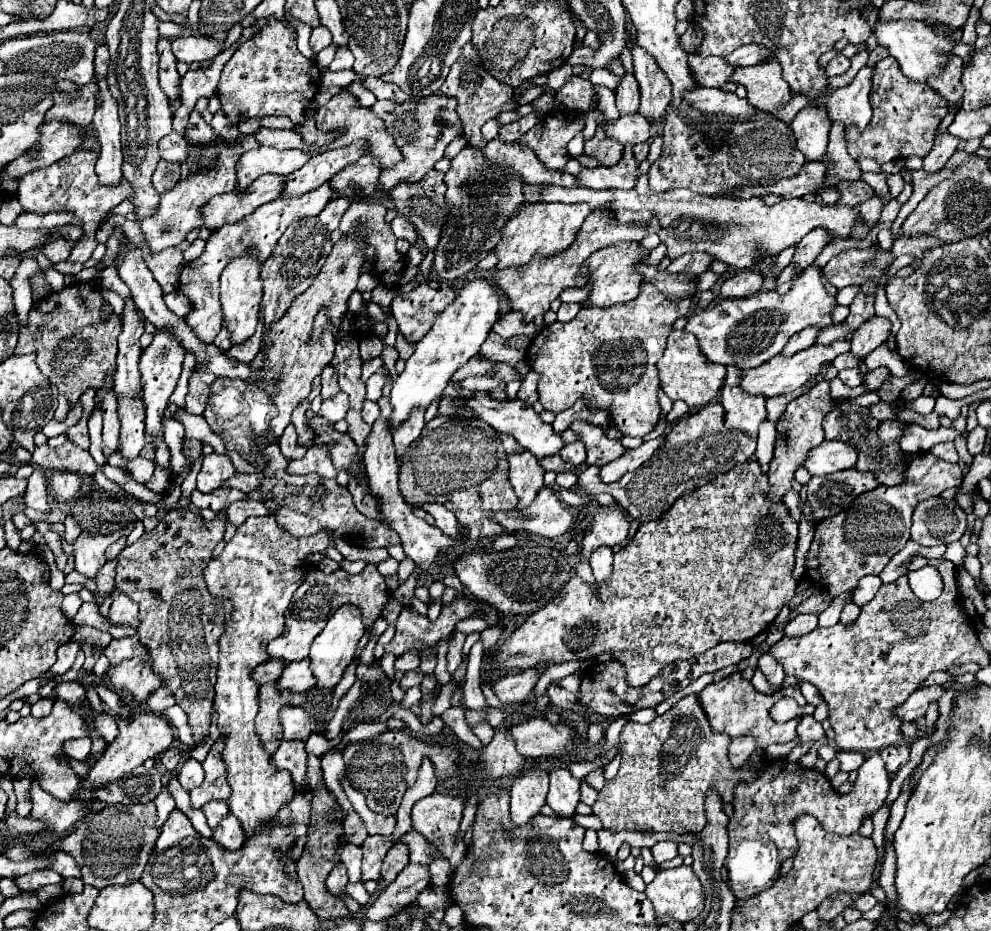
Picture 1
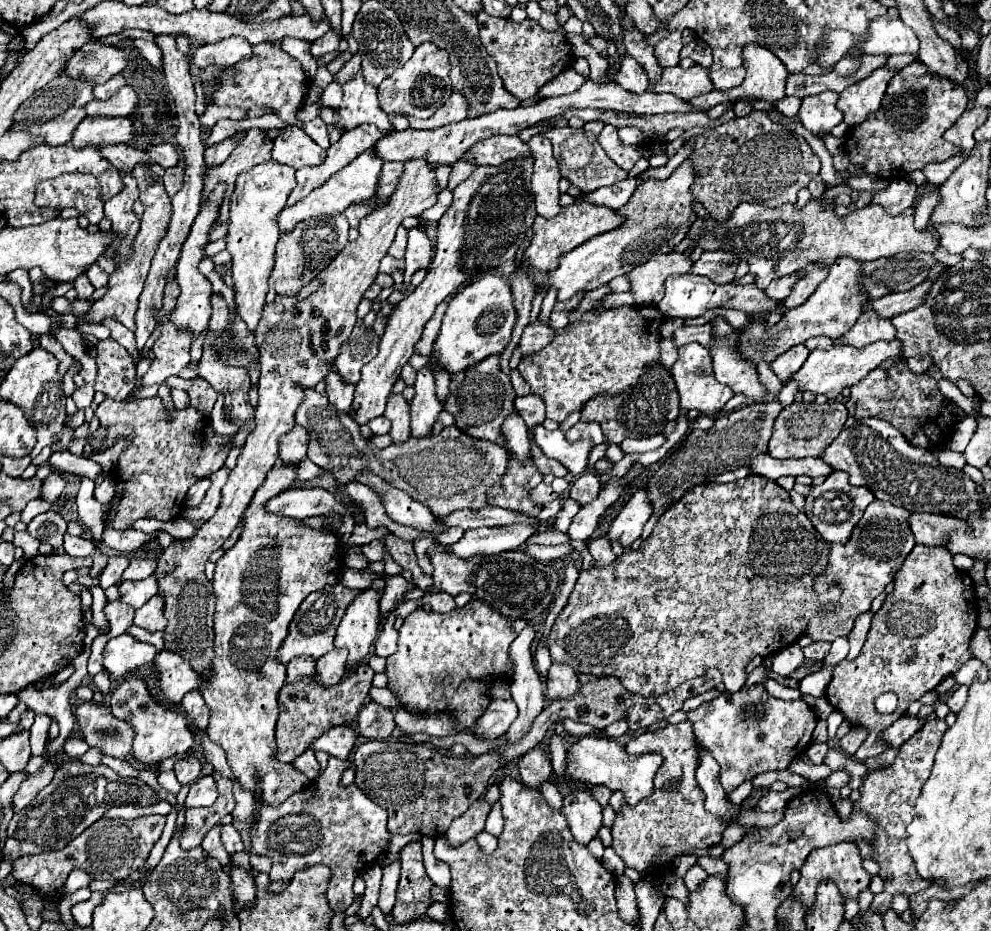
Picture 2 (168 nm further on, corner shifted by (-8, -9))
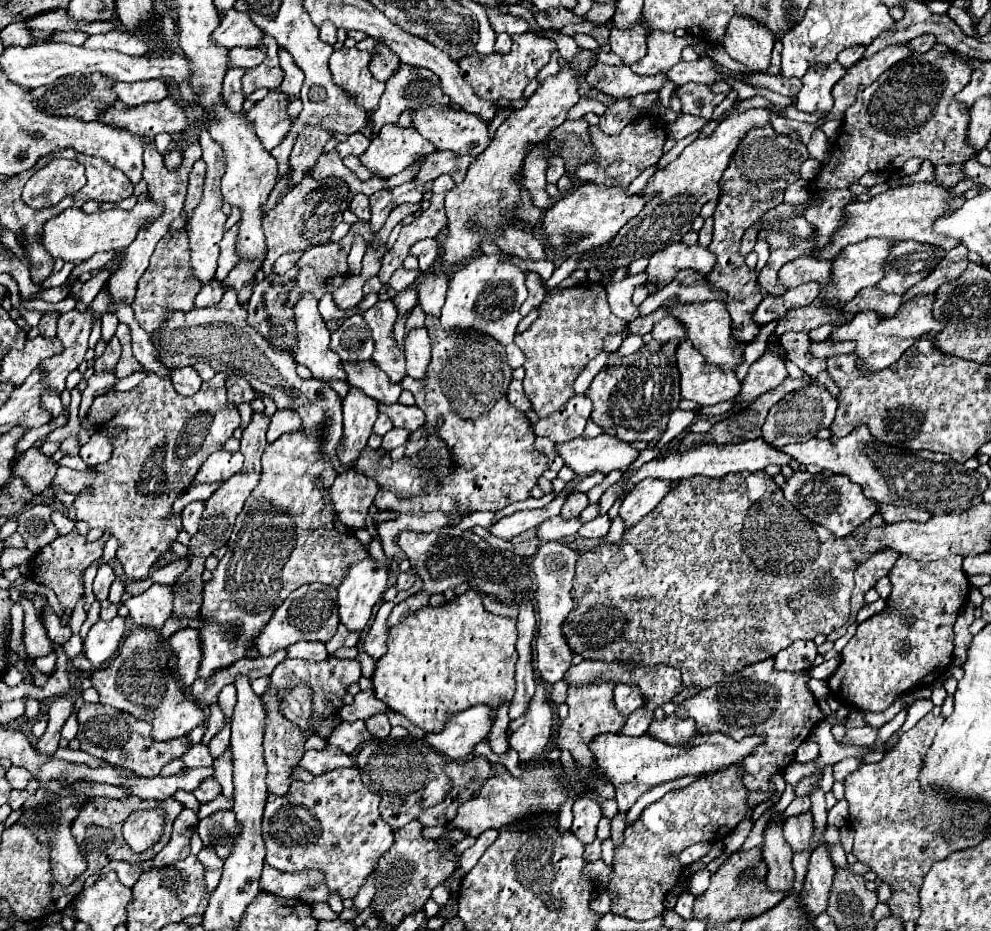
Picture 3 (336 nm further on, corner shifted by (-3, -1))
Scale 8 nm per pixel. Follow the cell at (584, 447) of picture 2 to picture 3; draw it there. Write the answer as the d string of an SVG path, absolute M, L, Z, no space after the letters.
M601 434L597 438L573 438L569 442L555 444L557 454L563 458L577 476L589 476L593 472L609 474L611 470L627 470L627 466L639 456L629 442Z

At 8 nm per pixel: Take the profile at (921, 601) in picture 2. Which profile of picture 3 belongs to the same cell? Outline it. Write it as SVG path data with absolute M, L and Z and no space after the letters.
M899 556L893 570L889 572L893 590L887 598L883 612L871 616L869 620L857 626L857 632L841 652L843 658L841 666L827 680L831 696L863 712L885 712L897 696L921 686L929 686L933 680L937 680L949 670L955 648L953 626L959 610L963 608L963 604L967 604L971 590L969 580L961 568L961 562L963 562L961 556L949 556L945 560L933 560L933 562L919 562L909 560L909 556Z

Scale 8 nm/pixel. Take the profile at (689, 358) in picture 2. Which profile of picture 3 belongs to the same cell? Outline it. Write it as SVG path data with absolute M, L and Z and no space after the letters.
M689 340L677 346L677 368L681 374L681 396L703 406L735 398L741 390L735 372L723 372L711 366Z

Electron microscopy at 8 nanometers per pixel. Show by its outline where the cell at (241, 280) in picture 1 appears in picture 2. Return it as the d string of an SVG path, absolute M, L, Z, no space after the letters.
M276 160L240 172L234 192L230 196L230 228L226 236L226 250L232 254L232 276L236 284L236 304L240 318L248 324L250 332L258 326L264 300L268 294L268 276L274 266L274 246L278 242L278 214L286 206L290 190L296 186L294 168L286 168Z

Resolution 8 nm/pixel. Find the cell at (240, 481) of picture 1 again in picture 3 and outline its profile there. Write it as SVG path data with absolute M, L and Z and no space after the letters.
M394 427L382 438L381 447L385 450L393 450L399 446L402 446L410 436L410 432L403 428Z

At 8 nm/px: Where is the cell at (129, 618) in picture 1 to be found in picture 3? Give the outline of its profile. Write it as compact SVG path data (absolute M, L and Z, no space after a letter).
M153 584L141 596L129 598L125 602L125 606L129 608L129 616L135 622L135 626L159 630L163 626L163 622L171 616L171 610L173 610L171 586Z

